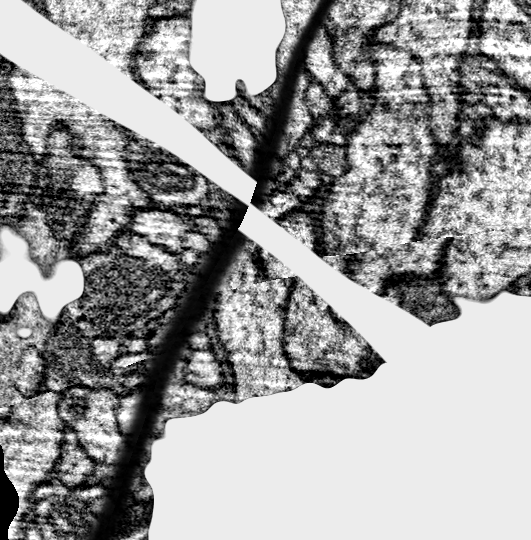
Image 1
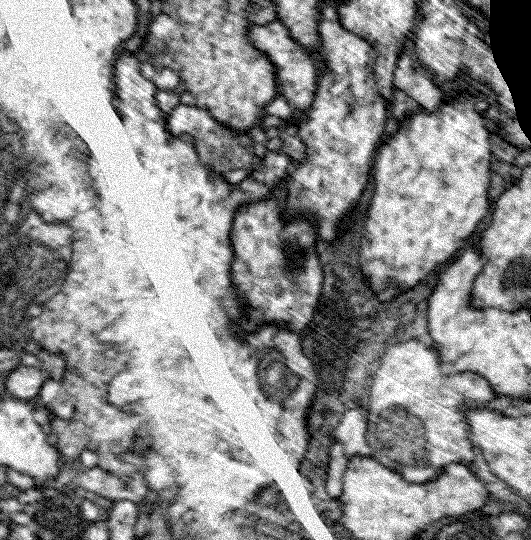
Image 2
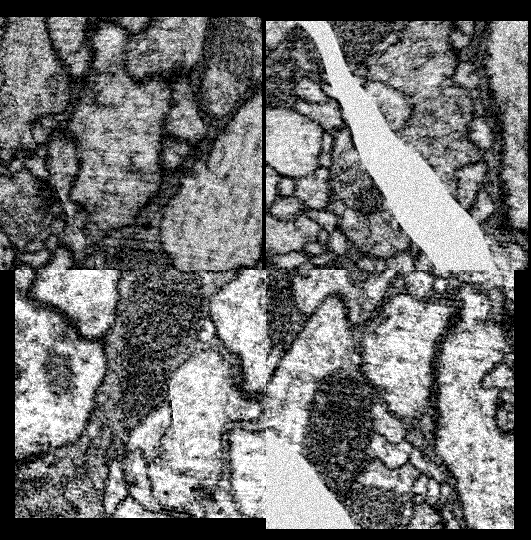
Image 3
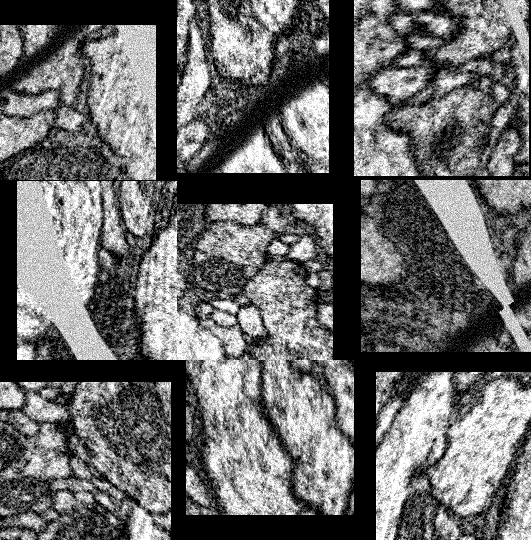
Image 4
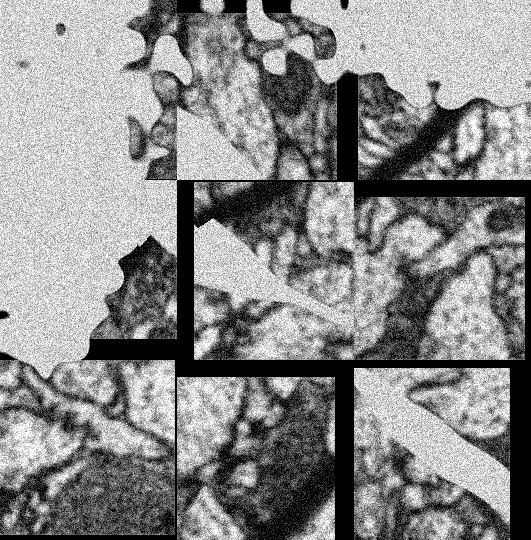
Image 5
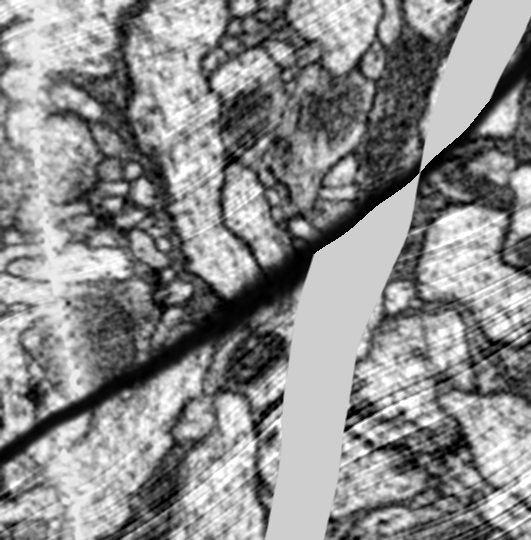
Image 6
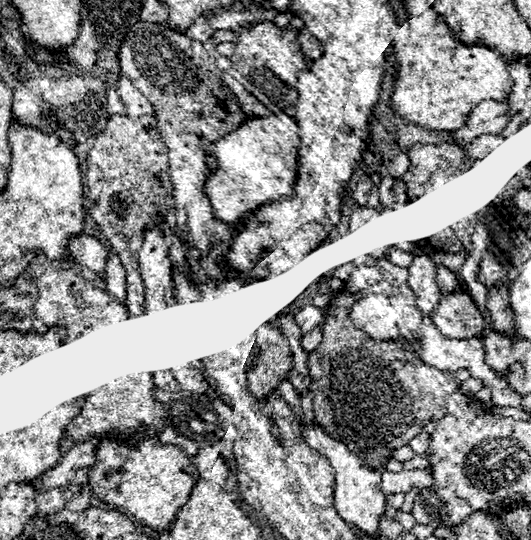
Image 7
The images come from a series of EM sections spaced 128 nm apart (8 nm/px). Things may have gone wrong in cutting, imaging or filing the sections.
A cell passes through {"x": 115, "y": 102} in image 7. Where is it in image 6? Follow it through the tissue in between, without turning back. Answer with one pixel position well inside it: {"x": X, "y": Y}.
{"x": 349, "y": 193}

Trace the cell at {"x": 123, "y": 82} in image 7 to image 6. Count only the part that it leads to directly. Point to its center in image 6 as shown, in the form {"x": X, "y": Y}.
{"x": 342, "y": 173}

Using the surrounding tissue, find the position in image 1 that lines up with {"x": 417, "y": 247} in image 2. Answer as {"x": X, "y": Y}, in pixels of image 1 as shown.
{"x": 512, "y": 243}

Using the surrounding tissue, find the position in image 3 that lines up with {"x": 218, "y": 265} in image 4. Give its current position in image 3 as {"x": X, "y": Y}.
{"x": 366, "y": 505}

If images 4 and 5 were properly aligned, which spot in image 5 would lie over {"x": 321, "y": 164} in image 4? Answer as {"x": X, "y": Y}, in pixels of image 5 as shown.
{"x": 5, "y": 480}

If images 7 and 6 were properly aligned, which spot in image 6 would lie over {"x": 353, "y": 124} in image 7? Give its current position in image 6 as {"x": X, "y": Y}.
{"x": 160, "y": 97}

